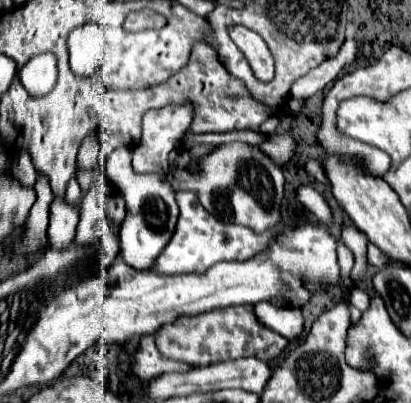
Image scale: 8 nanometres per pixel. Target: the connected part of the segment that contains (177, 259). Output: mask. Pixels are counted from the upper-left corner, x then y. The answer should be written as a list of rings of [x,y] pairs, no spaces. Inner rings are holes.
[[[176,192],[176,202],[180,206],[180,218],[176,232],[166,246],[166,250],[160,254],[156,266],[152,272],[162,274],[186,274],[186,272],[206,272],[210,264],[221,261],[244,261],[252,258],[262,250],[268,248],[268,244],[274,238],[272,232],[254,234],[248,228],[234,226],[234,224],[222,224],[212,214],[208,214],[202,204],[198,202],[198,196],[194,192]]]

